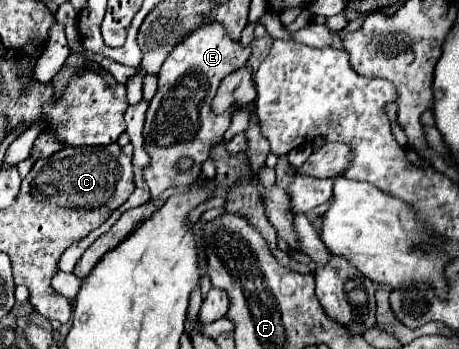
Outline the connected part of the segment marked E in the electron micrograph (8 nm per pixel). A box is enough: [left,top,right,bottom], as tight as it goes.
[142,23,250,197]

